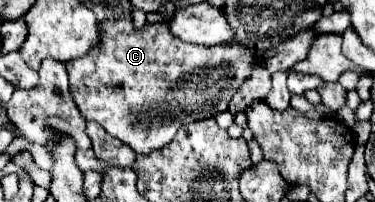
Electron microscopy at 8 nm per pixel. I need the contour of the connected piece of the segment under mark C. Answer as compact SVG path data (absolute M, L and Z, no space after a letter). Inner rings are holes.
M128 17L100 23L100 39L98 45L90 49L90 55L72 59L66 63L70 75L70 91L84 119L96 121L102 125L112 137L126 143L136 153L150 153L162 149L172 141L176 131L194 119L212 117L208 105L208 93L216 93L218 89L236 91L238 85L250 75L250 67L256 59L248 49L236 45L192 45L184 43L178 37L170 35L162 23L144 25L142 29L134 29Z

